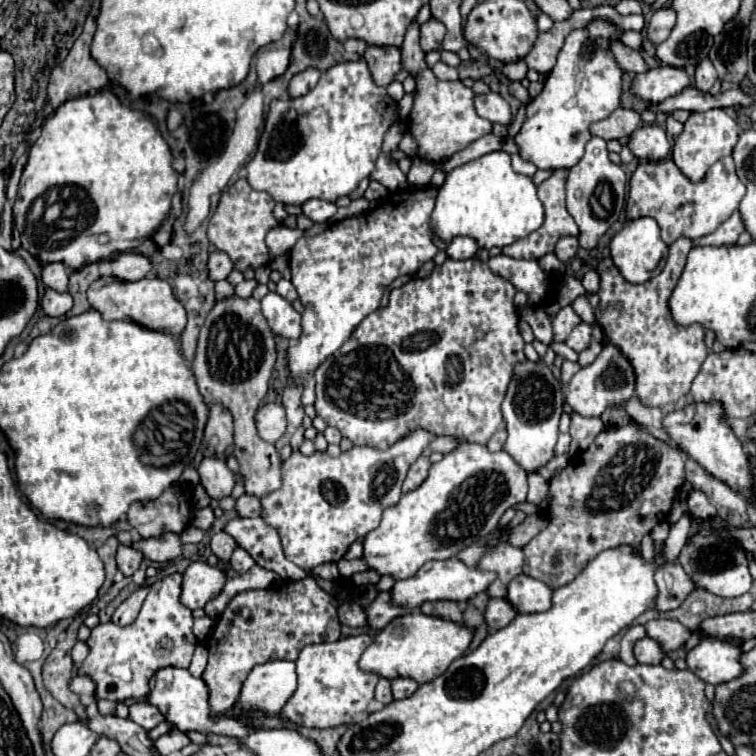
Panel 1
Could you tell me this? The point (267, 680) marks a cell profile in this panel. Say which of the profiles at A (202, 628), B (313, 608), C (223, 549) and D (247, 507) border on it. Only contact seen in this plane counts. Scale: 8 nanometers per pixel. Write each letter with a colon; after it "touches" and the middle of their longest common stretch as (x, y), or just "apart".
A: apart
B: touches (256, 665)
C: apart
D: apart

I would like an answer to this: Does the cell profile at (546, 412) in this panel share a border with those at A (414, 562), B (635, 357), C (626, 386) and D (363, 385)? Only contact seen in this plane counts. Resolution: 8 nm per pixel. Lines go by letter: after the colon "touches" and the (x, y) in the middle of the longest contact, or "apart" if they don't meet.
A: touches (515, 460)
B: apart
C: touches (564, 395)
D: touches (507, 390)

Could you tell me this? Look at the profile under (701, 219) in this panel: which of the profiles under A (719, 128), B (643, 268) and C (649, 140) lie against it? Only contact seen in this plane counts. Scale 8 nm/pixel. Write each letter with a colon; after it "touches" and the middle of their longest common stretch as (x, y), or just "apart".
A: touches (705, 174)
B: touches (655, 221)
C: touches (655, 161)

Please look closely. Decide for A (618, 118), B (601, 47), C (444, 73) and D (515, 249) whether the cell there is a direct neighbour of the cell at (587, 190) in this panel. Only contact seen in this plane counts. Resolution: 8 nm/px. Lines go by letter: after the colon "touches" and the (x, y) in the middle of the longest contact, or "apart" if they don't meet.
A: touches (599, 137)
B: touches (583, 154)
C: apart
D: touches (566, 205)

